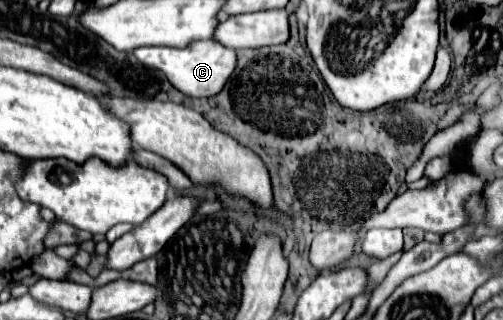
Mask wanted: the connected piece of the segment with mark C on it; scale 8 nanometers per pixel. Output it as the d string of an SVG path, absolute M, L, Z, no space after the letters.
M215 40L209 42L191 42L185 48L167 48L167 46L143 46L137 48L135 58L143 66L151 66L155 70L161 70L167 80L185 96L189 98L211 98L213 94L219 94L237 68L237 52L231 48L221 46Z

